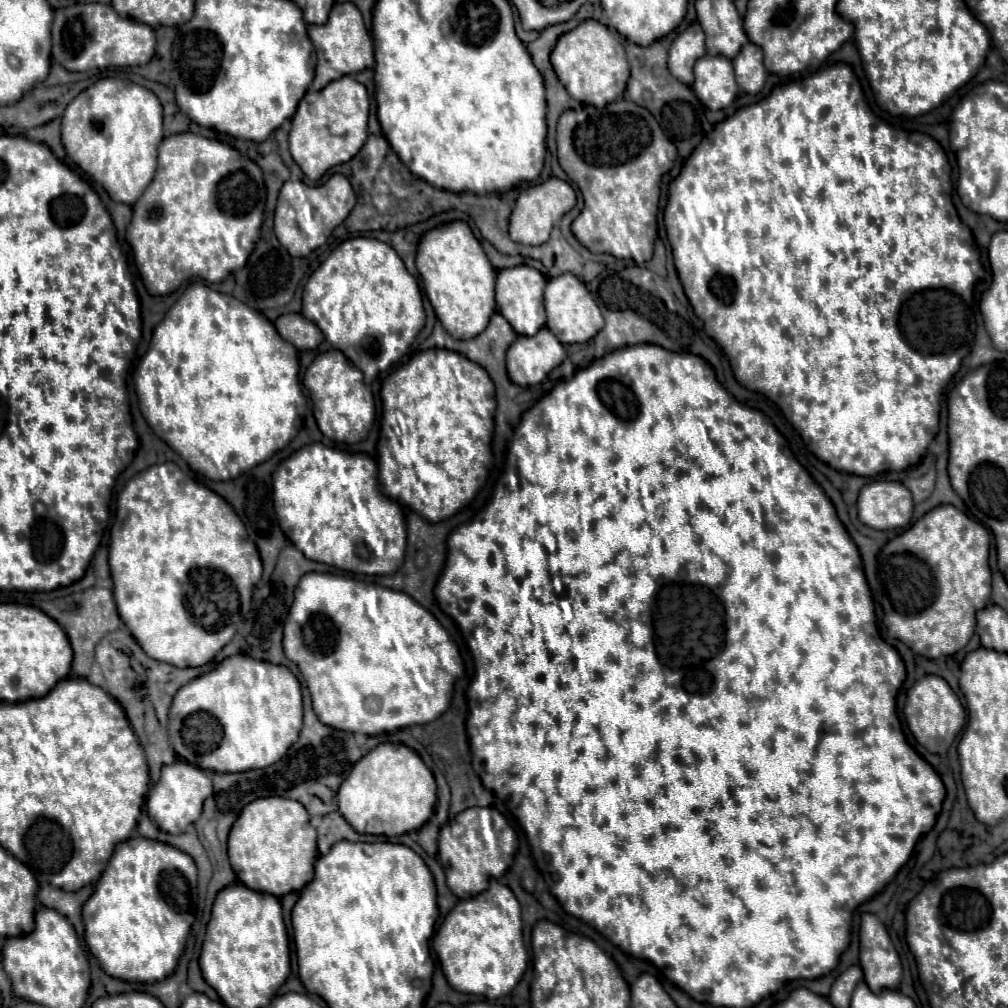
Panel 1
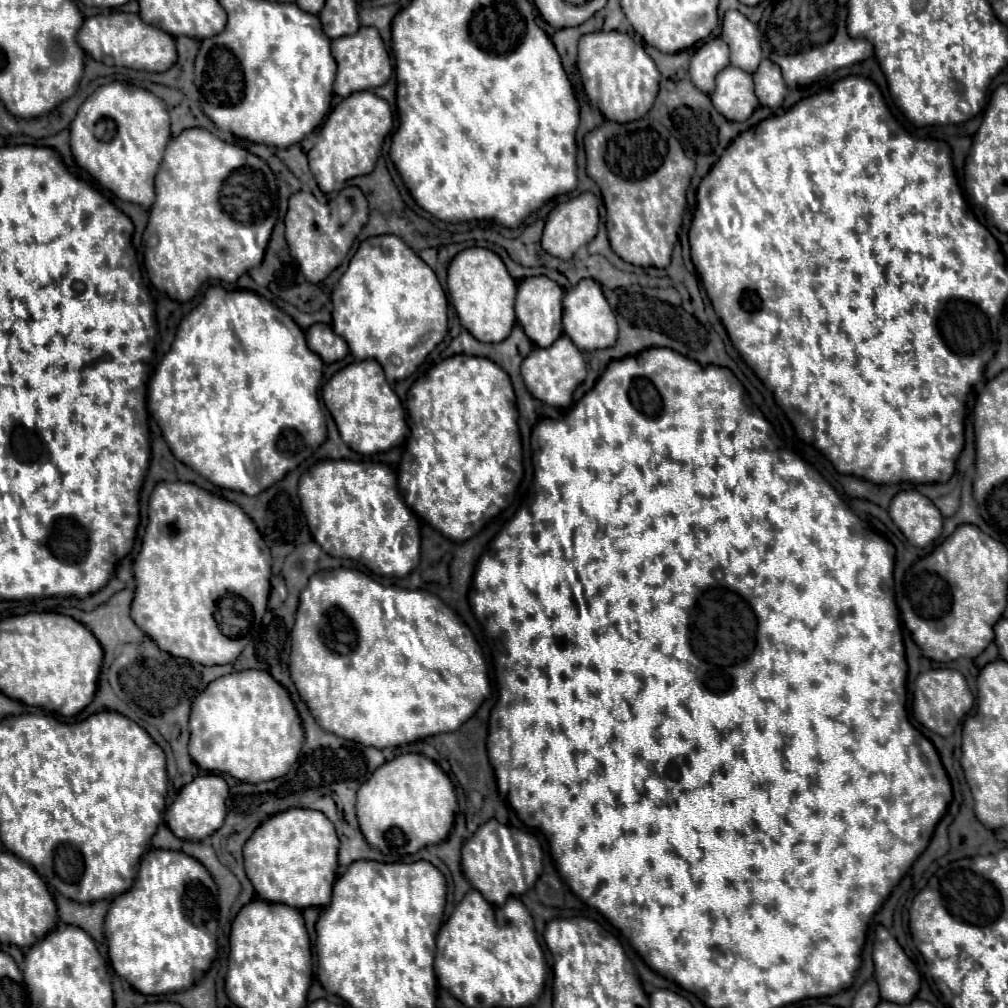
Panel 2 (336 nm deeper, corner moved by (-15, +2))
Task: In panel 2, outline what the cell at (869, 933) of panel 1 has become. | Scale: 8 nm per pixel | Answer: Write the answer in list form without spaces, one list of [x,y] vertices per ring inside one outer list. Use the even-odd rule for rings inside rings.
[[[877,926],[875,930],[873,962],[875,980],[883,1000],[891,1000],[893,1004],[909,1004],[911,998],[917,996],[919,974],[903,948],[883,926]]]

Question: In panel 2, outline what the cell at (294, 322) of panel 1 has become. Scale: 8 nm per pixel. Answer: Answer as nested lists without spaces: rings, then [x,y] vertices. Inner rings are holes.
[[[315,324],[307,330],[307,344],[313,352],[317,352],[325,364],[339,362],[347,356],[347,342],[333,332],[327,324]]]

